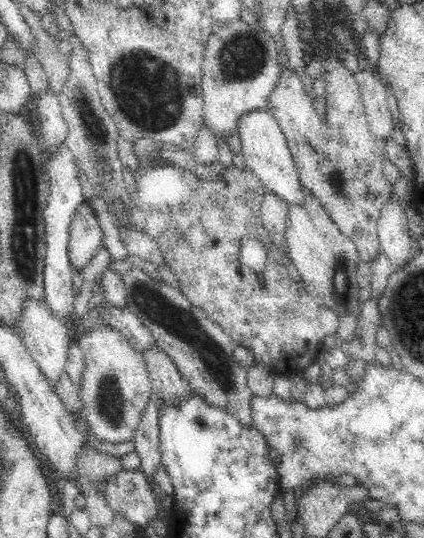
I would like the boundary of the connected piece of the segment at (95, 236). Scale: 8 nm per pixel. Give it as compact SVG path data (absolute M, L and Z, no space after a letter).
M83 201L69 227L68 254L73 273L83 271L103 244L103 233L98 217L90 203Z

